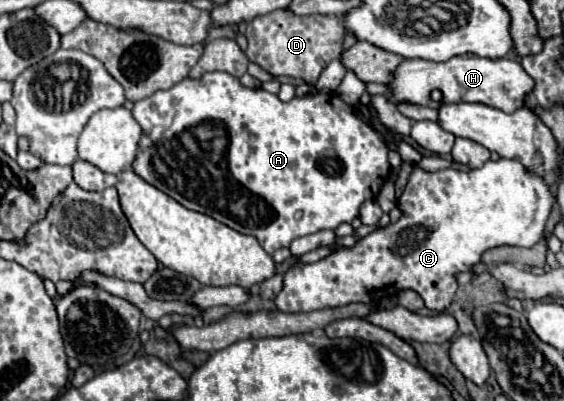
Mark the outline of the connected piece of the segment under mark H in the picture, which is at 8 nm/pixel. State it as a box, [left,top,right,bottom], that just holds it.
[389,55,535,111]

